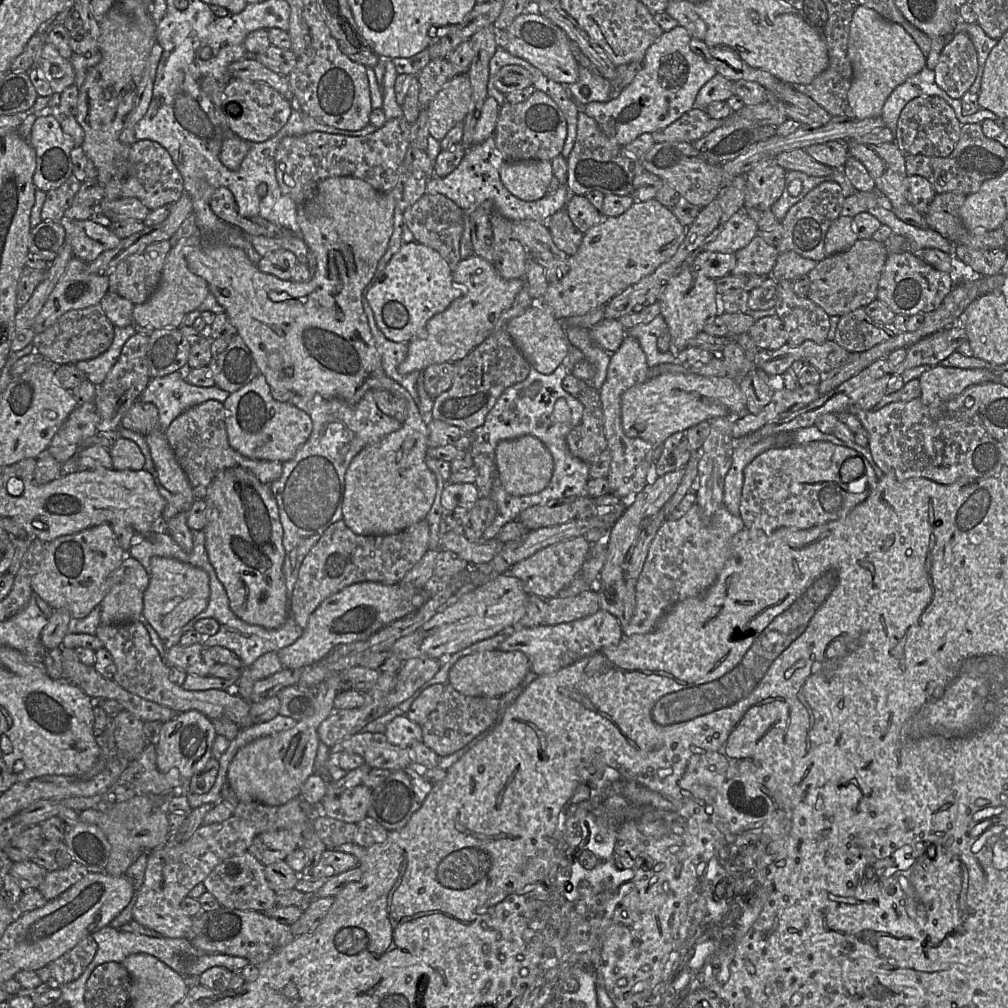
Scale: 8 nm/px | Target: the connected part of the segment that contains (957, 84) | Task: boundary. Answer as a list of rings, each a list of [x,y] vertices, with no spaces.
[[[965,32],[956,33],[944,46],[934,68],[935,82],[951,98],[961,99],[978,73],[977,51]]]

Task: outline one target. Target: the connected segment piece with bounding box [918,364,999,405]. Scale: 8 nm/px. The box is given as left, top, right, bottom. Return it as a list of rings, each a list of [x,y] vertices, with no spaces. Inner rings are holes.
[[[938,364],[918,378],[921,387],[919,398],[925,405],[937,405],[968,386],[996,381],[997,375],[999,373],[987,368],[962,369]]]

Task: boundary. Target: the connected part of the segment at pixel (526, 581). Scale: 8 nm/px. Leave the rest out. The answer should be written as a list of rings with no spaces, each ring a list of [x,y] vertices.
[[[584,536],[560,541],[515,564],[509,573],[522,582],[523,589],[528,595],[534,594],[548,600],[556,597],[577,577],[589,556],[590,546]]]

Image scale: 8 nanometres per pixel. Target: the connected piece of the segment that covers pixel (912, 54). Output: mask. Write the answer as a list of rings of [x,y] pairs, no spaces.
[[[865,6],[853,13],[847,54],[853,68],[848,102],[858,119],[881,116],[892,91],[926,67],[926,57],[905,29]]]

